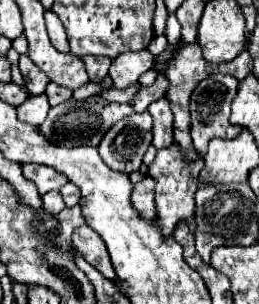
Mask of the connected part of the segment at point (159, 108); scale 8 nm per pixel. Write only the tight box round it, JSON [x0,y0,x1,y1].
[148,98,172,148]

